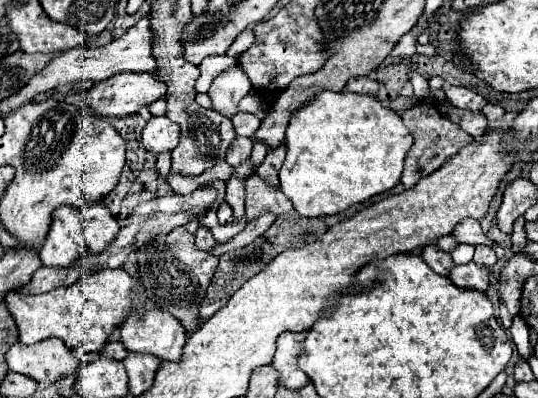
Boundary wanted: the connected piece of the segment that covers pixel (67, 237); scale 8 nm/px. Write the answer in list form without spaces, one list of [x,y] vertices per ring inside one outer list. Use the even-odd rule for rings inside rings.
[[[71,205],[55,209],[47,237],[39,247],[43,265],[69,267],[85,253],[83,249],[87,249],[87,243],[83,237],[83,219],[79,215],[81,213]]]

